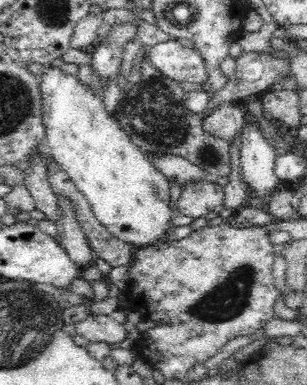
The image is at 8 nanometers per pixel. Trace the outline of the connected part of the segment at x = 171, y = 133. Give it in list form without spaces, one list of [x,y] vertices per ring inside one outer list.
[[[143,45],[142,49],[147,52],[147,57],[141,66],[140,80],[123,90],[114,112],[121,128],[144,153],[183,156],[196,163],[208,176],[228,177],[231,174],[230,143],[226,139],[204,132],[203,117],[186,108],[185,91],[179,82],[165,77],[149,61],[150,46]]]

